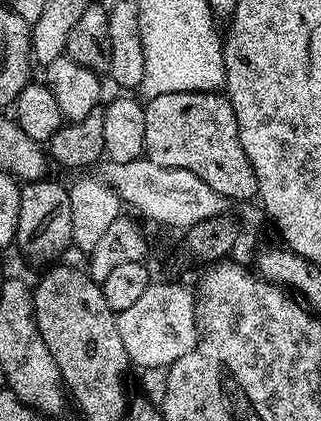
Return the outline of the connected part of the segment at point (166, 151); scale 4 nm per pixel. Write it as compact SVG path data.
M178 92L150 97L145 104L143 150L146 159L157 162L157 166L184 168L197 174L201 182L213 186L228 201L254 201L259 195L253 166L241 146L235 111L226 95L219 92Z

